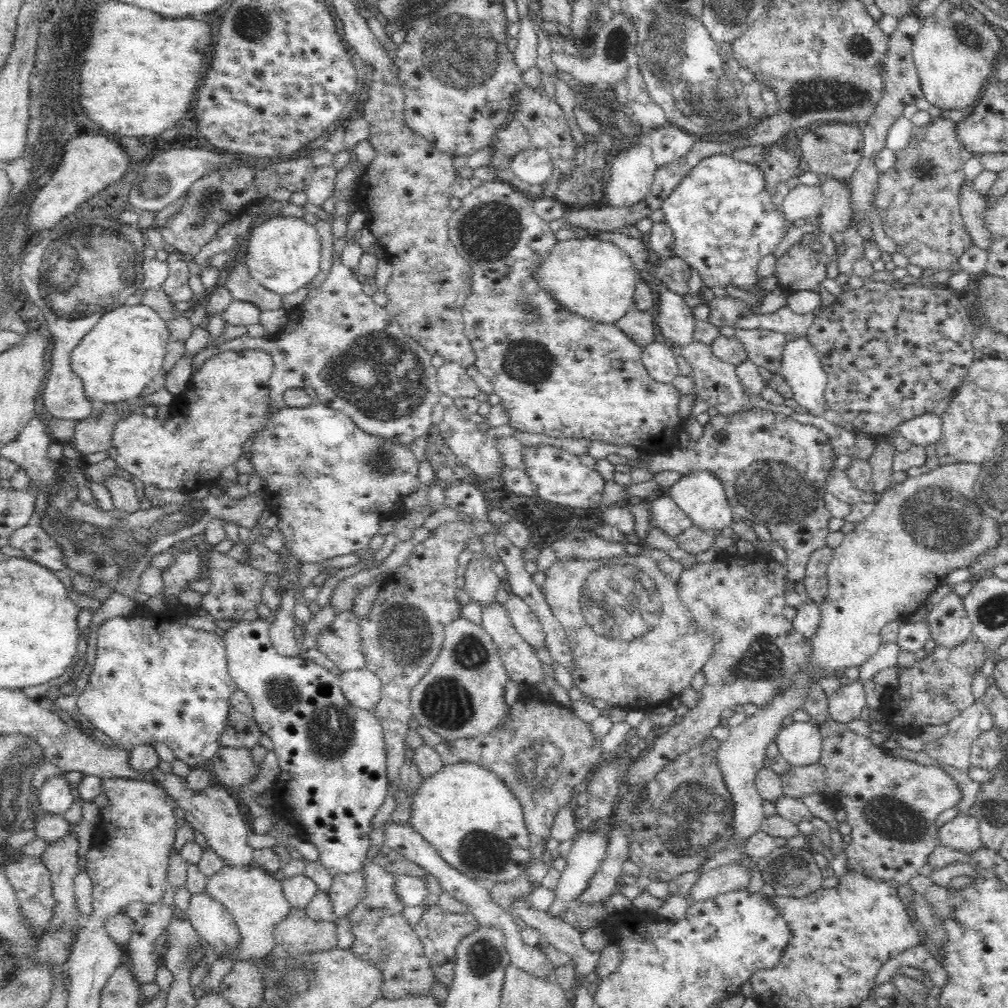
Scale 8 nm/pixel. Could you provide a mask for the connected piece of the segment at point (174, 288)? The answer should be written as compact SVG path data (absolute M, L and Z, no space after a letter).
M176 252L169 254L166 260L169 273L162 289L173 302L187 301L193 293L188 283L188 278L190 278L188 264L182 257L180 252Z

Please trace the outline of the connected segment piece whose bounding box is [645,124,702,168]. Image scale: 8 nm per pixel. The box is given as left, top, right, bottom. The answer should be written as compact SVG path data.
M664 124L660 128L646 131L645 135L645 142L652 148L658 168L686 156L692 150L692 146L701 139L672 124Z

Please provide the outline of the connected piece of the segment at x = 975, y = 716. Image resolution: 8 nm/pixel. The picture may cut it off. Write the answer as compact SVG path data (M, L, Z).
M975 701L948 725L948 734L925 744L924 759L933 760L967 772L970 764L970 748L981 735L994 728L991 710L983 701Z

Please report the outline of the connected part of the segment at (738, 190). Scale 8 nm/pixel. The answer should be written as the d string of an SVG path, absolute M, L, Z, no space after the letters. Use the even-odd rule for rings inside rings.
M724 153L704 158L691 169L661 206L664 221L674 231L674 255L684 259L692 269L697 270L703 286L710 289L714 286L726 288L728 284L732 284L743 290L750 287L754 291L760 289L767 292L760 283L763 277L758 276L756 272L761 260L772 255L792 225L785 222L781 206L774 209L772 197L766 191L762 171L756 169L754 164L734 160Z

